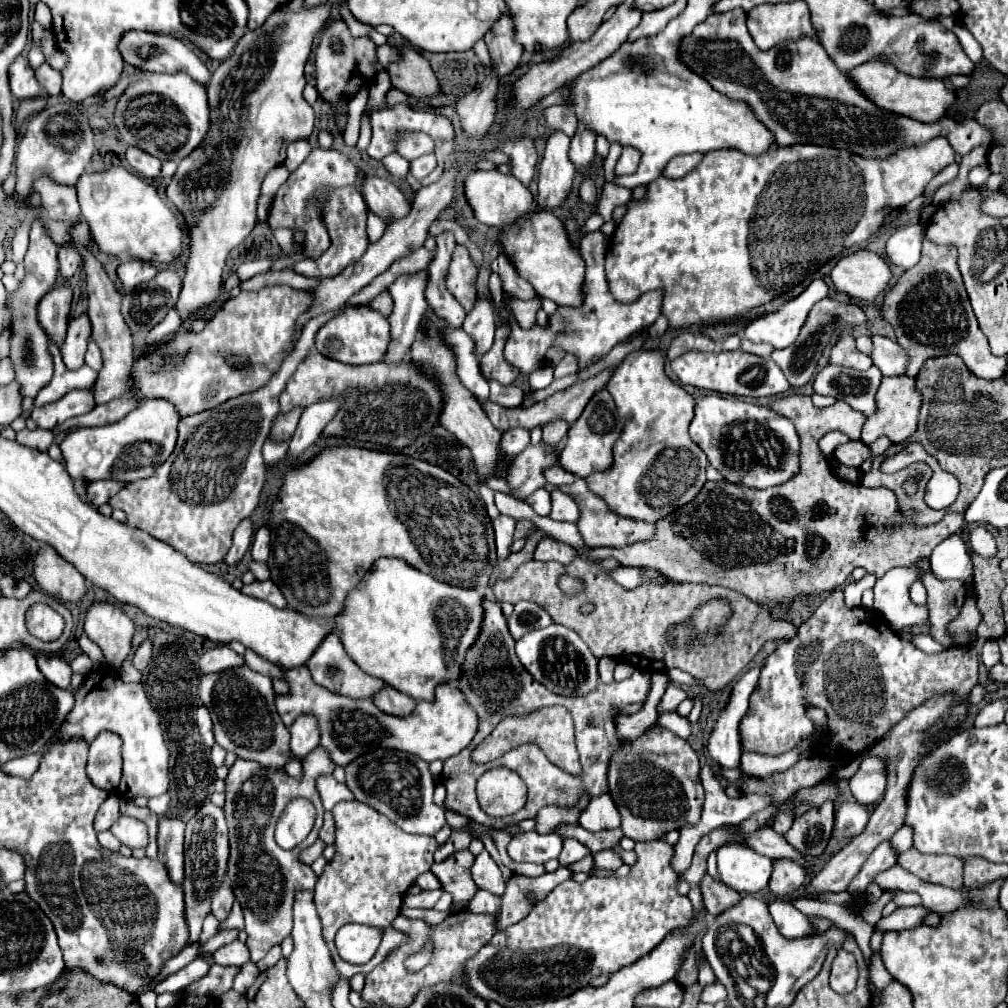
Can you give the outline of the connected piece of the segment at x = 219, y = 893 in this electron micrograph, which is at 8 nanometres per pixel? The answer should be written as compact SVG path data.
M222 883L222 885L216 889L214 897L212 897L212 913L214 913L214 917L216 917L218 921L226 919L226 915L230 913L232 903L234 903L234 893L232 893L232 889L230 889L228 883Z

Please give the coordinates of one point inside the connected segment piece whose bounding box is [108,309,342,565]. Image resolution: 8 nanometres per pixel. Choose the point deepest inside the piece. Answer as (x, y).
(194, 501)

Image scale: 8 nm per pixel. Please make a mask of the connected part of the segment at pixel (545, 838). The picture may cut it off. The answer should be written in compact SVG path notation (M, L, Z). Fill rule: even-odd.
M536 831L522 833L514 837L508 845L508 855L512 861L526 861L526 863L546 863L556 859L562 851L562 839L554 833L540 835Z

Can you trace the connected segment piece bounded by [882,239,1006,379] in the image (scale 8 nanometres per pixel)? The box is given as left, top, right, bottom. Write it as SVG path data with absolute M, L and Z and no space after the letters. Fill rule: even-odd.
M924 239L920 263L908 269L894 289L884 299L884 315L894 327L900 347L910 355L908 375L916 377L924 361L942 355L960 355L966 367L982 379L998 379L1004 375L1006 357L990 353L986 335L980 331L974 311L970 307L958 265L958 251L954 247L936 245Z

